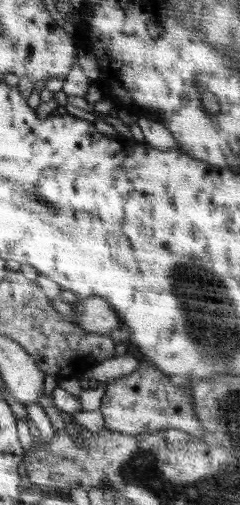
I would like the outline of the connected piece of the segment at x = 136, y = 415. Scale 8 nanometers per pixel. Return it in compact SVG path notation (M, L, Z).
M139 366L131 374L111 381L101 399L100 410L104 426L126 435L159 432L165 428L181 430L200 440L206 435L194 413L191 392L183 386L173 386L158 368Z

